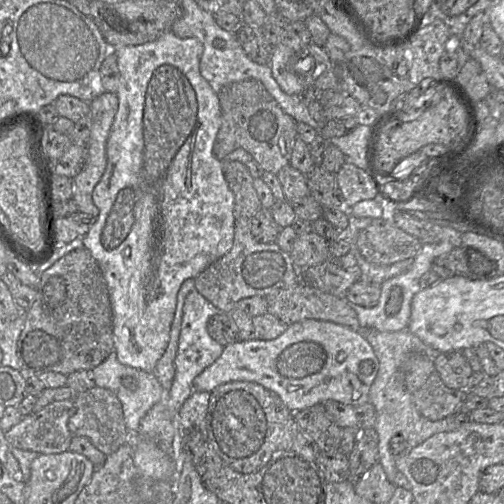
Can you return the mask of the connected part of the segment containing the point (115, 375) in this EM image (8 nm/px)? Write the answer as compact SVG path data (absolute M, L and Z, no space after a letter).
M114 350L101 364L96 366L92 372L96 387L112 391L119 399L125 425L130 433L136 433L140 421L162 397L162 387L160 383L150 372L121 364L117 360L117 354Z

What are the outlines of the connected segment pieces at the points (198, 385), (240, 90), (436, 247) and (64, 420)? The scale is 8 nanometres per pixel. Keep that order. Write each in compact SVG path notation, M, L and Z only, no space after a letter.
M304 320L287 325L286 330L272 340L237 341L225 346L221 356L195 378L194 390L211 392L225 383L247 381L260 384L277 394L292 412L329 400L356 407L369 403L369 390L378 370L379 360L360 331L332 322Z
M256 79L228 84L217 93L221 108L221 126L213 153L223 160L235 149L244 149L266 173L277 174L289 165L293 143L297 138L297 122L286 114L264 85Z
M439 240L438 242L422 244L420 251L414 257L412 266L404 273L395 276L380 286L381 294L375 307L365 308L356 304L351 304L356 312L360 328L374 328L381 332L395 332L407 329L411 315L411 301L420 288L420 278L431 269L431 265L436 258L446 256L453 248L449 240Z
M73 400L53 402L37 412L23 416L22 420L4 433L10 448L33 451L38 454L57 454L69 450L73 435L68 429L69 418L74 414Z

